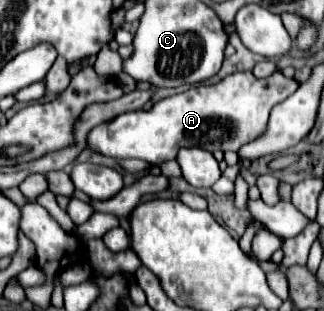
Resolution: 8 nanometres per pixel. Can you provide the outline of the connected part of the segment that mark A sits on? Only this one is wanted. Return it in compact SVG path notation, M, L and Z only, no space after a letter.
M252 71L232 73L216 85L196 85L184 93L166 97L166 99L154 103L152 109L138 109L138 111L122 113L112 123L102 123L102 125L94 127L88 133L88 145L92 151L114 157L114 159L130 159L132 157L132 159L142 159L148 163L162 163L166 159L176 159L176 153L182 145L184 147L200 147L210 153L214 153L216 149L238 151L242 145L246 145L266 133L272 107L282 103L296 89L298 89L298 81L284 77L280 71L266 79L256 79L252 75Z

